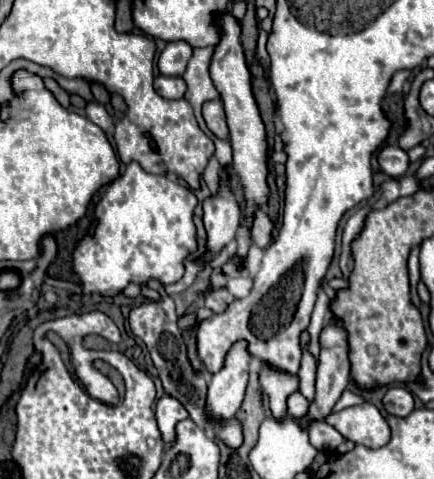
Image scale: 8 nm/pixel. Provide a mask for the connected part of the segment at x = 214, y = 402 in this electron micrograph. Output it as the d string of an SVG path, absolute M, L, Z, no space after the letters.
M237 342L225 358L225 366L211 376L205 400L205 416L209 416L209 420L233 420L243 402L249 362L251 356L247 354L247 344Z

